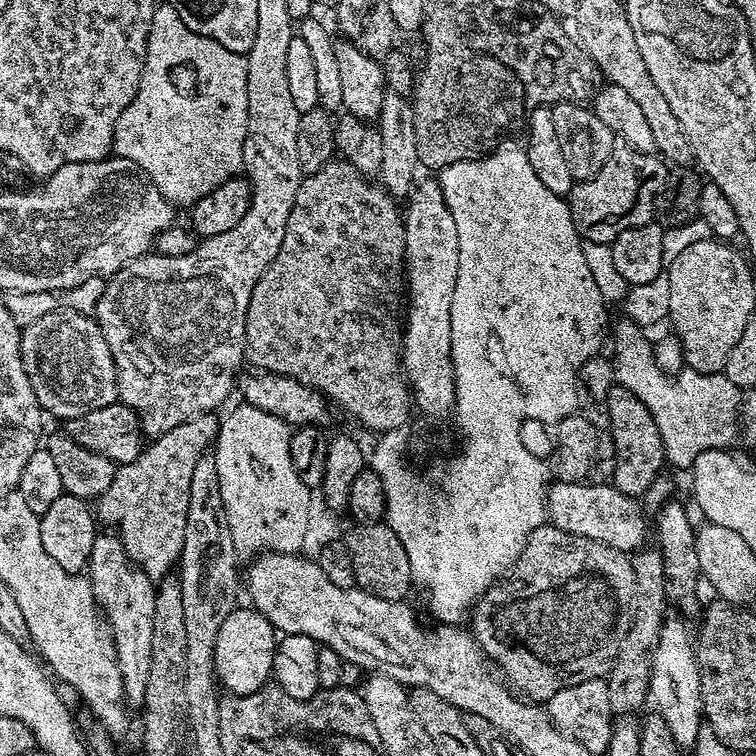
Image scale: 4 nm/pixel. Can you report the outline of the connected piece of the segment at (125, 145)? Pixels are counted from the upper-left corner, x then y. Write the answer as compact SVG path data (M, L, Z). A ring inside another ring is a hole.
M167 2L157 3L154 22L150 22L142 78L130 106L122 110L114 126L112 152L127 160L135 160L173 205L195 204L244 167L244 139L248 133L247 69L247 59L226 50L210 36L194 34L190 26L178 18L174 6Z

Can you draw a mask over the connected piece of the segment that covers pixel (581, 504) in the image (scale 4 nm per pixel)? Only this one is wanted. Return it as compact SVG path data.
M556 482L547 489L546 492L546 516L547 519L558 530L566 530L575 536L590 538L594 542L602 542L619 552L635 553L637 550L645 547L644 539L649 539L650 524L644 521L646 517L645 509L641 501L634 496L622 494L611 483L588 484L589 482Z

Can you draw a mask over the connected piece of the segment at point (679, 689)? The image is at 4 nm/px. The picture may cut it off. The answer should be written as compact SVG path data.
M665 619L660 637L658 650L654 654L652 663L652 677L650 678L651 703L656 703L655 711L664 717L666 726L670 726L670 734L681 748L688 750L693 747L702 727L704 703L700 693L700 667L696 661L694 636L683 624L683 619Z

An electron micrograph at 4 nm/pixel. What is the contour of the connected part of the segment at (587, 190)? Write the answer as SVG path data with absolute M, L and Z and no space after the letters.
M620 142L594 178L579 181L567 197L568 209L581 241L611 245L622 230L653 223L656 196L666 182L669 165L659 155L639 152Z

